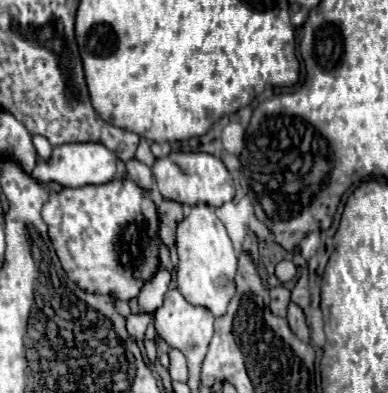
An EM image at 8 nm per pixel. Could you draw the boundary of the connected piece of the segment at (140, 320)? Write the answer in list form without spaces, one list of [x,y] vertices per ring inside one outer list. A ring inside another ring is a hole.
[[[130,315],[130,317],[126,319],[128,333],[130,333],[134,339],[144,339],[146,325],[148,325],[148,315]]]

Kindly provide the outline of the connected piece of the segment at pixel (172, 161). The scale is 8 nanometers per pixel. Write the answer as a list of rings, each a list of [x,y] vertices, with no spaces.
[[[170,153],[164,159],[156,159],[152,173],[162,197],[182,205],[186,203],[194,207],[198,203],[206,203],[212,207],[220,207],[224,203],[230,203],[236,195],[226,165],[222,163],[222,159],[208,153]]]

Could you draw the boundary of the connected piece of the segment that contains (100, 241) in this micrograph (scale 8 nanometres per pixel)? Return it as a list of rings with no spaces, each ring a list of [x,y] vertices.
[[[130,177],[112,179],[104,185],[50,191],[42,219],[48,225],[50,241],[64,271],[84,291],[130,301],[140,295],[142,287],[152,281],[160,269],[158,207],[150,191],[136,185]]]

